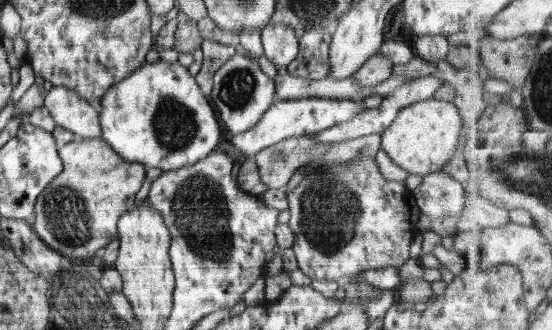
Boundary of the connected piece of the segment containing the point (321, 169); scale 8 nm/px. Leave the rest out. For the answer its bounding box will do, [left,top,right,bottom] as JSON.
[286,155,421,283]

